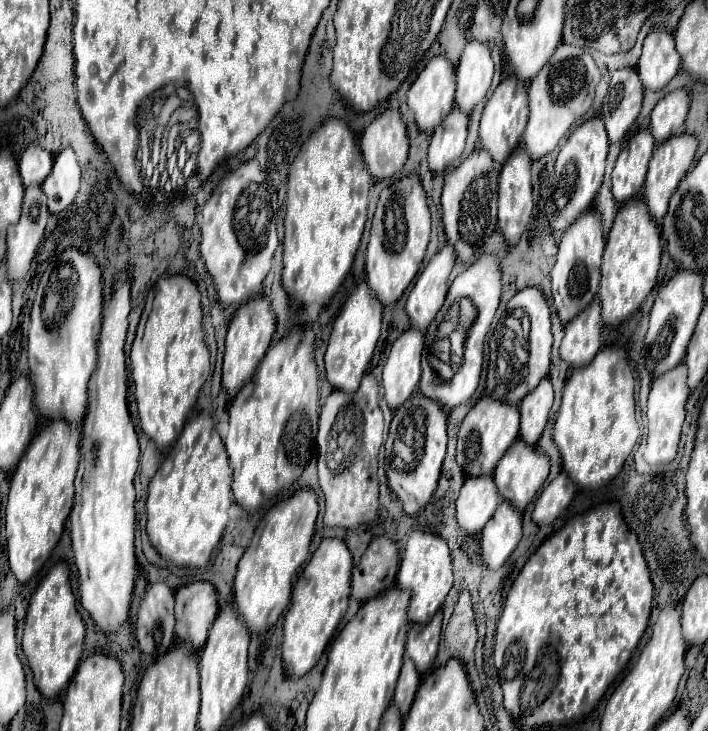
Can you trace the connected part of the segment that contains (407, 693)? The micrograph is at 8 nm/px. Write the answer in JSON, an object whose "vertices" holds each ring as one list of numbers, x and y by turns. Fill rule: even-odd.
{"vertices":[[405,657,403,667,401,667,401,675,399,675,399,681,395,687,395,695,393,695,393,703,399,707,401,715,405,715,409,711,417,687,419,687,419,673,417,673,413,661]]}

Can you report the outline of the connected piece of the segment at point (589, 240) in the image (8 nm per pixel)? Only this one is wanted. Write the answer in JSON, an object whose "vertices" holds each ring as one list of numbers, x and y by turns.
{"vertices":[[593,209,585,211,567,231,561,235,559,241,559,253,555,267,551,271,551,283,553,283,553,299,555,309,563,325,567,325,579,311,583,311,595,297,599,289,599,267,601,267,601,255,605,249,605,237,601,227,601,215]]}

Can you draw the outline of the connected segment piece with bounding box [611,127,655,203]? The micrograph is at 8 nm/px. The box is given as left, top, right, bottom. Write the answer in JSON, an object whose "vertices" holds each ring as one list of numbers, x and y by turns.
{"vertices":[[651,129,637,131,625,145,625,149,619,153,615,169,611,173,613,181,613,197,617,203,623,203,639,193,639,189,645,183,647,165,653,153,655,141,651,135]]}

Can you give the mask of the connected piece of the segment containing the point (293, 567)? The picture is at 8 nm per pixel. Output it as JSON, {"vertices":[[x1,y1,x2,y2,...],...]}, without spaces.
{"vertices":[[299,489,291,495,291,499,285,499,271,507,265,517,259,521,255,535,245,549,239,565,237,565,237,575,235,575,235,605,239,615,245,619,247,627,251,631,267,631,269,627,275,625,275,621,281,617,283,609,289,605,291,599,291,581,297,569,307,561,309,557,309,543,313,537,315,529,315,519,317,519,319,507,317,507,317,495,311,489]]}

